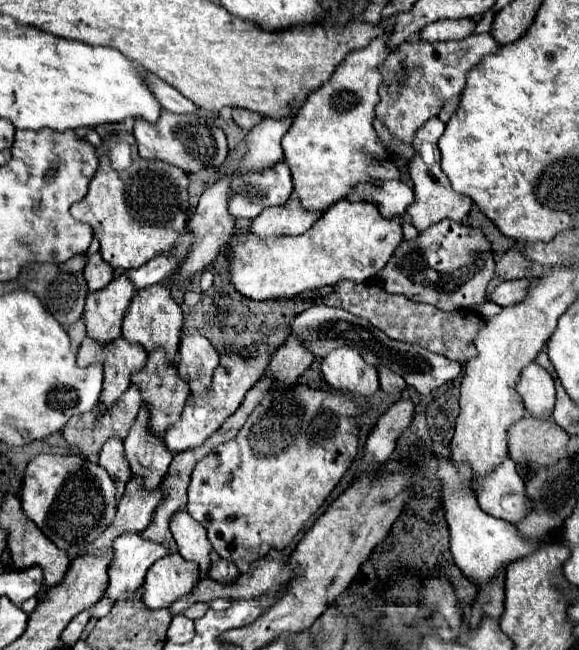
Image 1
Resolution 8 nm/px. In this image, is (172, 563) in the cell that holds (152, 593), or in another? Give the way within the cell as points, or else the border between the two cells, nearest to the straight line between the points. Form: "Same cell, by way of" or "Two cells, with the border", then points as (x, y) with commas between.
Same cell, by way of (164, 577)

